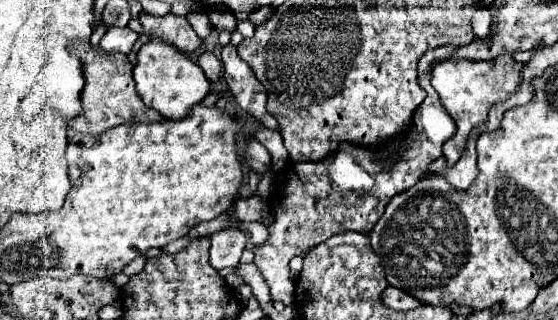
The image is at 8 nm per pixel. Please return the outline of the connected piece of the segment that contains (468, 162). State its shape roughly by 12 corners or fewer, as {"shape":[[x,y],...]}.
{"shape":[[472,129],[466,149],[448,167],[440,157],[430,165],[430,173],[442,171],[450,185],[470,187],[478,175],[476,139],[480,129]]}

